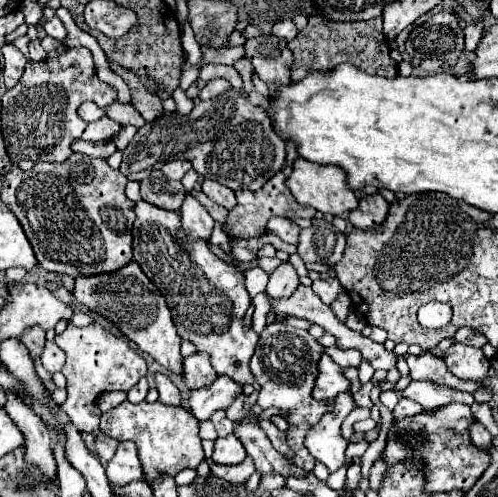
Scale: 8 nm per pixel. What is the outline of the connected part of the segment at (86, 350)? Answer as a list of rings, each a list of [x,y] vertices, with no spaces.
[[[91,323],[87,327],[67,325],[67,329],[55,337],[55,343],[65,351],[65,365],[61,373],[67,379],[67,399],[61,403],[61,409],[69,415],[69,421],[81,431],[91,433],[95,437],[95,455],[103,465],[113,459],[119,441],[107,437],[99,429],[99,409],[95,407],[95,399],[105,391],[129,391],[141,377],[147,373],[145,359],[129,347],[125,339],[115,337],[99,323]]]

